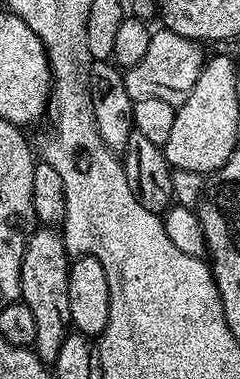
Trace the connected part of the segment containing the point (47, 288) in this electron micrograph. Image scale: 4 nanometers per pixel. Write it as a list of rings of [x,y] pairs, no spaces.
[[[38,227],[26,240],[26,250],[22,260],[22,296],[20,300],[32,307],[36,318],[36,339],[32,346],[38,358],[53,363],[60,355],[60,347],[68,332],[68,275],[71,258],[61,232],[54,227]]]

